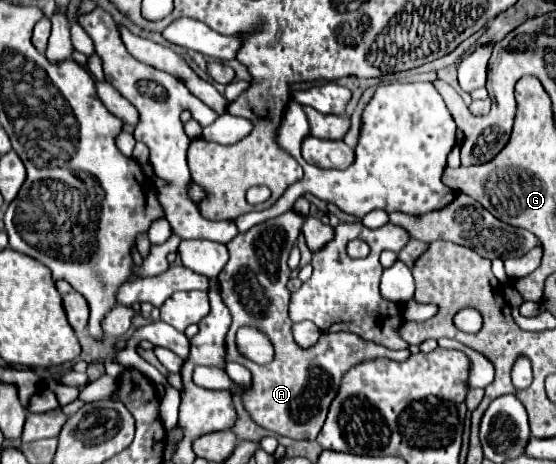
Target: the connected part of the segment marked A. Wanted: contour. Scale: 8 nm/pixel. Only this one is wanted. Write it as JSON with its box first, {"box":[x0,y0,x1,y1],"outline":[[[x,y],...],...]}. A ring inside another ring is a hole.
{"box":[218,213,412,439],"outline":[[[284,213],[272,221],[252,227],[248,233],[236,235],[226,245],[230,251],[230,261],[222,269],[218,283],[220,295],[232,313],[232,327],[228,331],[228,361],[236,361],[252,371],[252,389],[242,395],[252,419],[284,437],[316,439],[346,371],[374,359],[406,361],[412,353],[370,345],[368,341],[360,341],[350,333],[324,333],[310,351],[298,347],[292,337],[292,321],[288,317],[290,291],[286,283],[290,279],[290,267],[286,261],[296,237],[300,235],[300,227],[302,219],[296,213]],[[242,325],[254,325],[270,337],[272,345],[276,347],[276,357],[272,363],[256,365],[240,357],[236,347],[236,331]]]}

